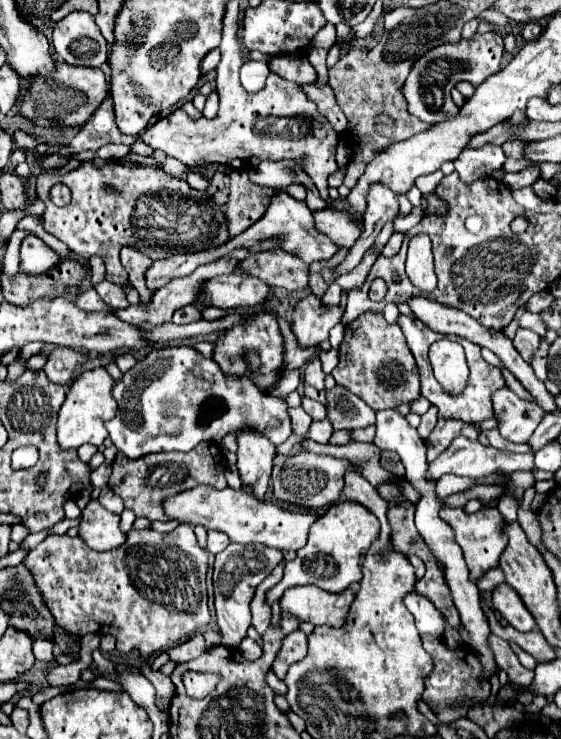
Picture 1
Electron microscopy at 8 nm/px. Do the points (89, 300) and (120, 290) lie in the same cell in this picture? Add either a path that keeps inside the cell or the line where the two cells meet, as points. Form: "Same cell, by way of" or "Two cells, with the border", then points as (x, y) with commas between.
Two cells, with the border (95, 289), (98, 292), (98, 295), (100, 295), (100, 297), (102, 298), (102, 301), (104, 303), (107, 303), (107, 306), (113, 307), (114, 309)

